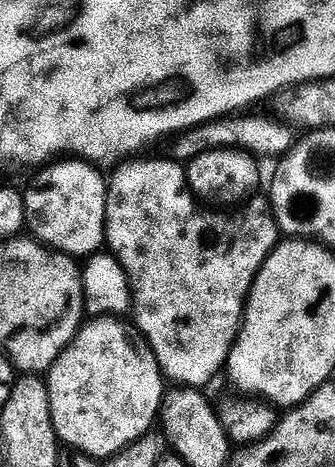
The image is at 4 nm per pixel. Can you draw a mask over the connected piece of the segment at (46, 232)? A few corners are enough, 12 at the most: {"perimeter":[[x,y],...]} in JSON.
{"perimeter":[[59,159],[23,193],[30,236],[86,259],[107,235],[106,176]]}

